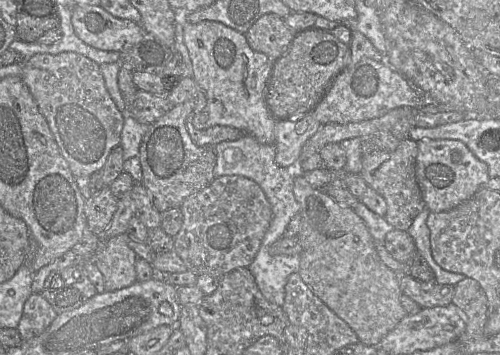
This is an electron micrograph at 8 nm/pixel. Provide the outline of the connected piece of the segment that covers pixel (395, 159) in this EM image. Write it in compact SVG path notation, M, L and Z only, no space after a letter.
M407 138L401 140L393 152L374 149L365 152L362 157L360 175L369 187L385 199L387 212L384 218L398 230L407 231L416 216L426 207L416 178L417 152L417 142Z

